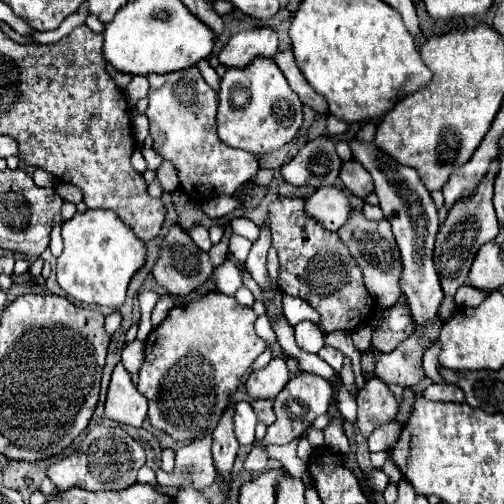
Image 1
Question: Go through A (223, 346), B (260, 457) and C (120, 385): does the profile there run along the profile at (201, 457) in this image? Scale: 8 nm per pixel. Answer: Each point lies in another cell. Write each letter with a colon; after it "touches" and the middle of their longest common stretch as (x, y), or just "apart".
A: touches (195, 439)
B: apart
C: apart

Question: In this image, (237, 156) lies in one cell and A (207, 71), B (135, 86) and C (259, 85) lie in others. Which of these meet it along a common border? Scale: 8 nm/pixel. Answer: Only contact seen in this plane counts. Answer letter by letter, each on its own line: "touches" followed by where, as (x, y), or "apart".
A: touches (204, 79)
B: touches (148, 86)
C: touches (219, 136)

